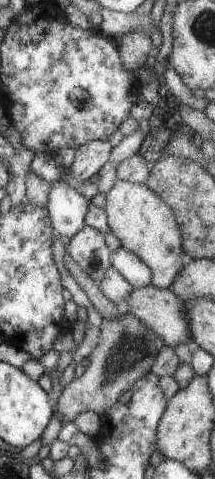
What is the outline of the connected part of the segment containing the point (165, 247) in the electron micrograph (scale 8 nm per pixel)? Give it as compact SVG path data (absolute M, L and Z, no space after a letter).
M116 180L112 189L106 193L103 210L107 215L107 224L112 233L120 239L121 247L135 253L151 269L151 284L160 289L169 289L180 269L193 259L184 253L179 225L172 208L160 199L145 183L135 184L126 180Z

